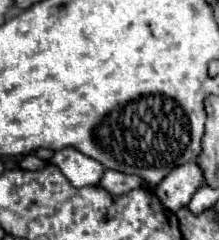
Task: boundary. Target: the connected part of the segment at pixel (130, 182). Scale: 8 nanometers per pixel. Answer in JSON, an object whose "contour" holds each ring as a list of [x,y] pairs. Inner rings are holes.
{"contour":[[[106,170],[102,180],[100,180],[100,186],[104,190],[108,190],[114,198],[118,198],[120,194],[126,194],[134,188],[146,188],[144,180],[140,176],[134,176],[134,174],[122,174],[118,170]]]}

